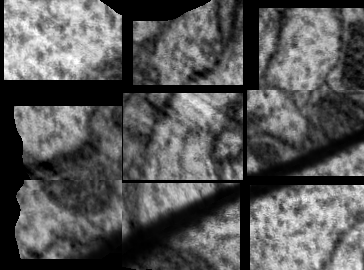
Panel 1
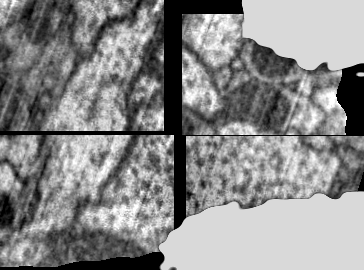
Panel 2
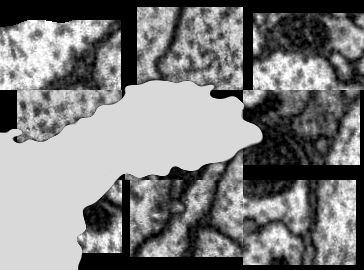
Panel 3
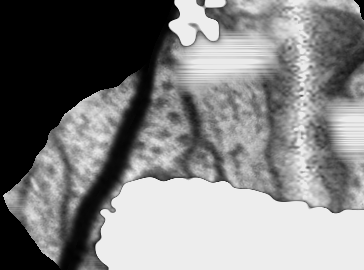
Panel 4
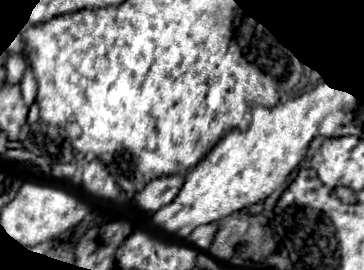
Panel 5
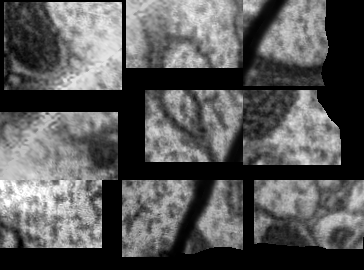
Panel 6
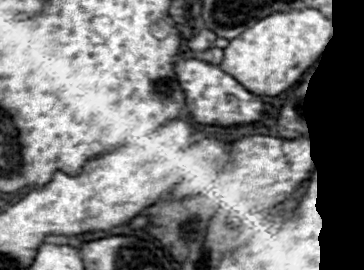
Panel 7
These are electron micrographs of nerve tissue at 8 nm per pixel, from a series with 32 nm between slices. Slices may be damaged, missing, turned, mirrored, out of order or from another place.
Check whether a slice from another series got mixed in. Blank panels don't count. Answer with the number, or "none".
none

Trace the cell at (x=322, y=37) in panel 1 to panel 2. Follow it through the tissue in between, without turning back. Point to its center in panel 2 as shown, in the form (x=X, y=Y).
(x=221, y=23)

